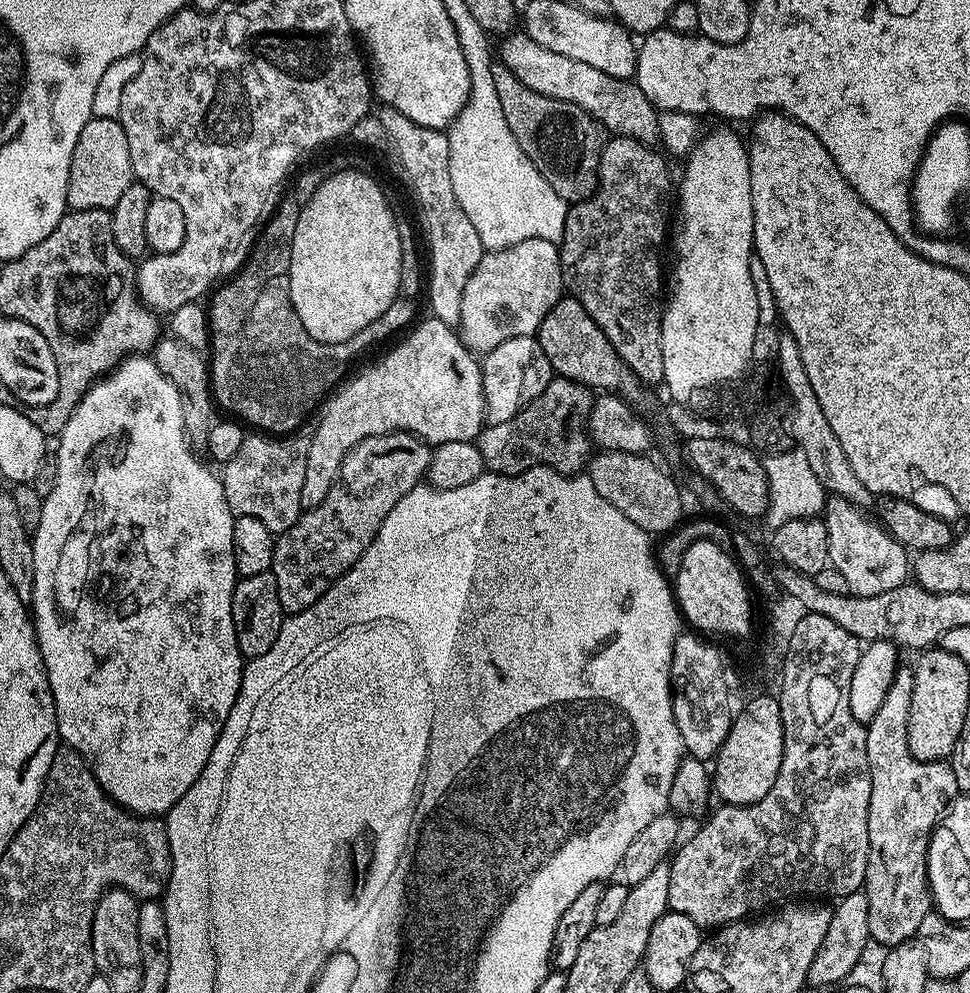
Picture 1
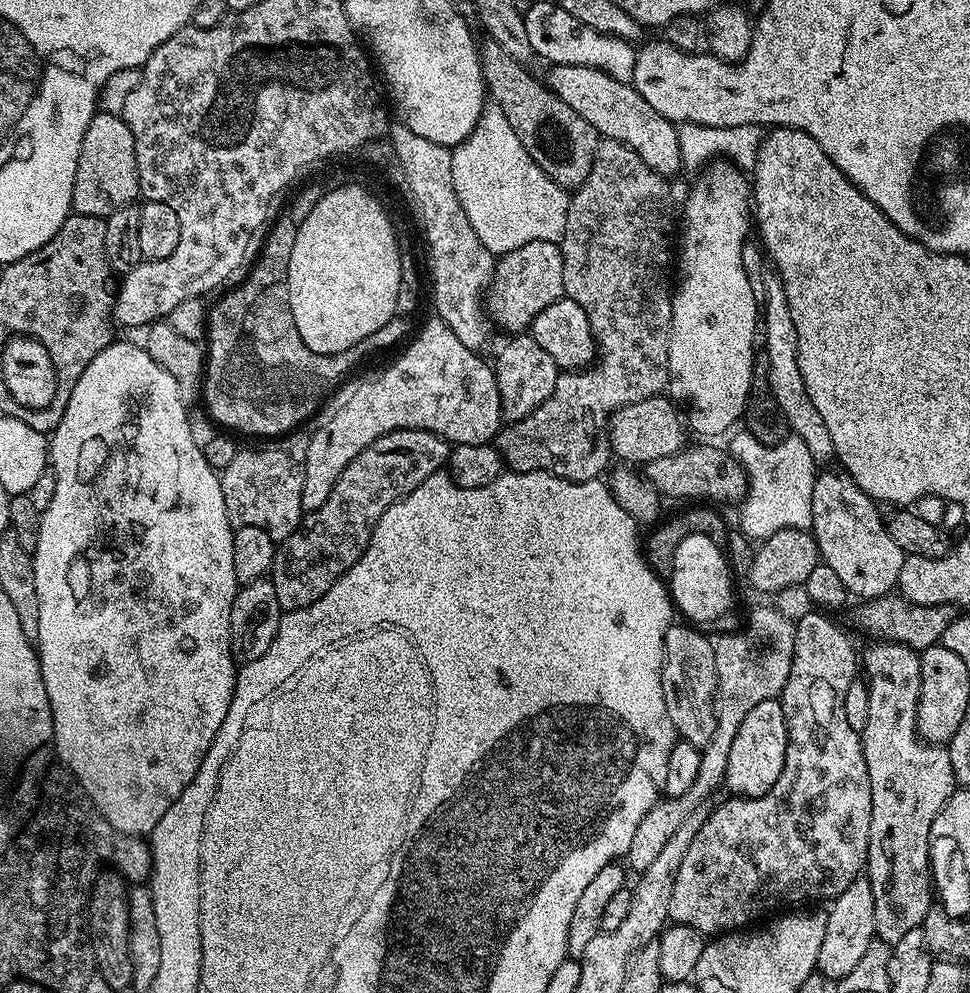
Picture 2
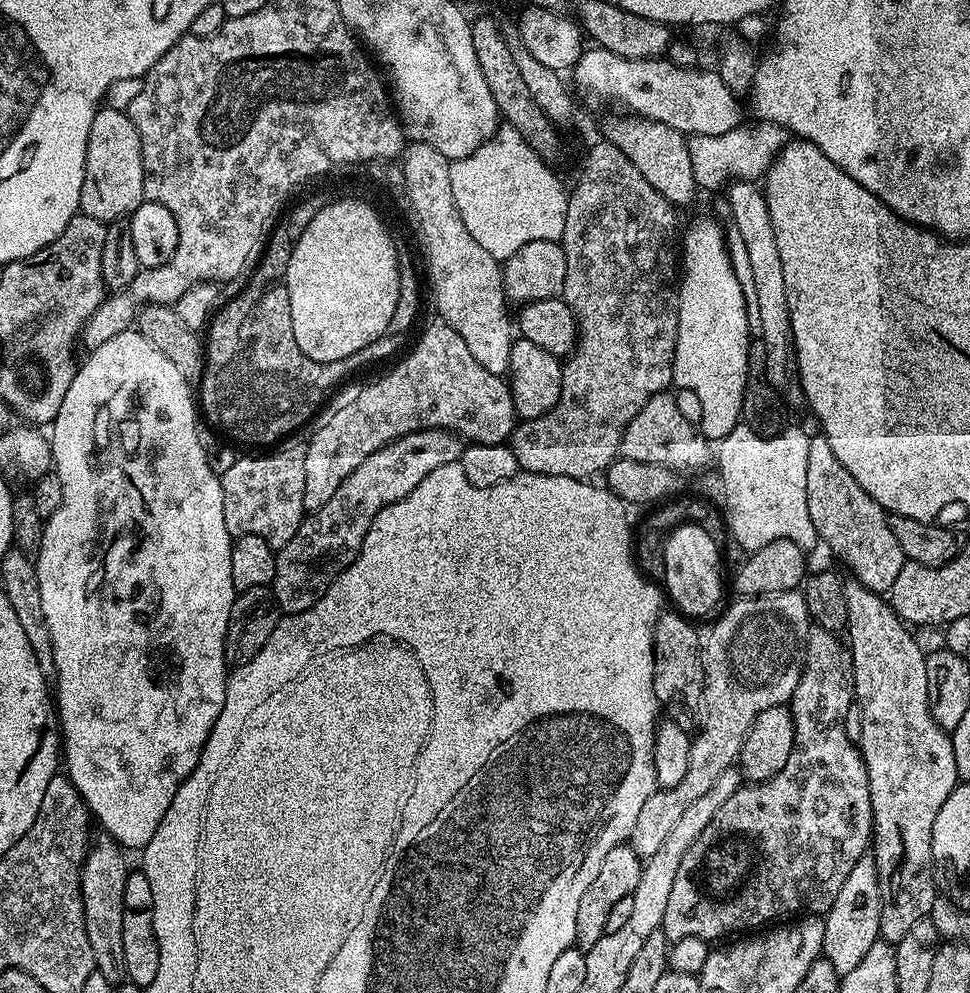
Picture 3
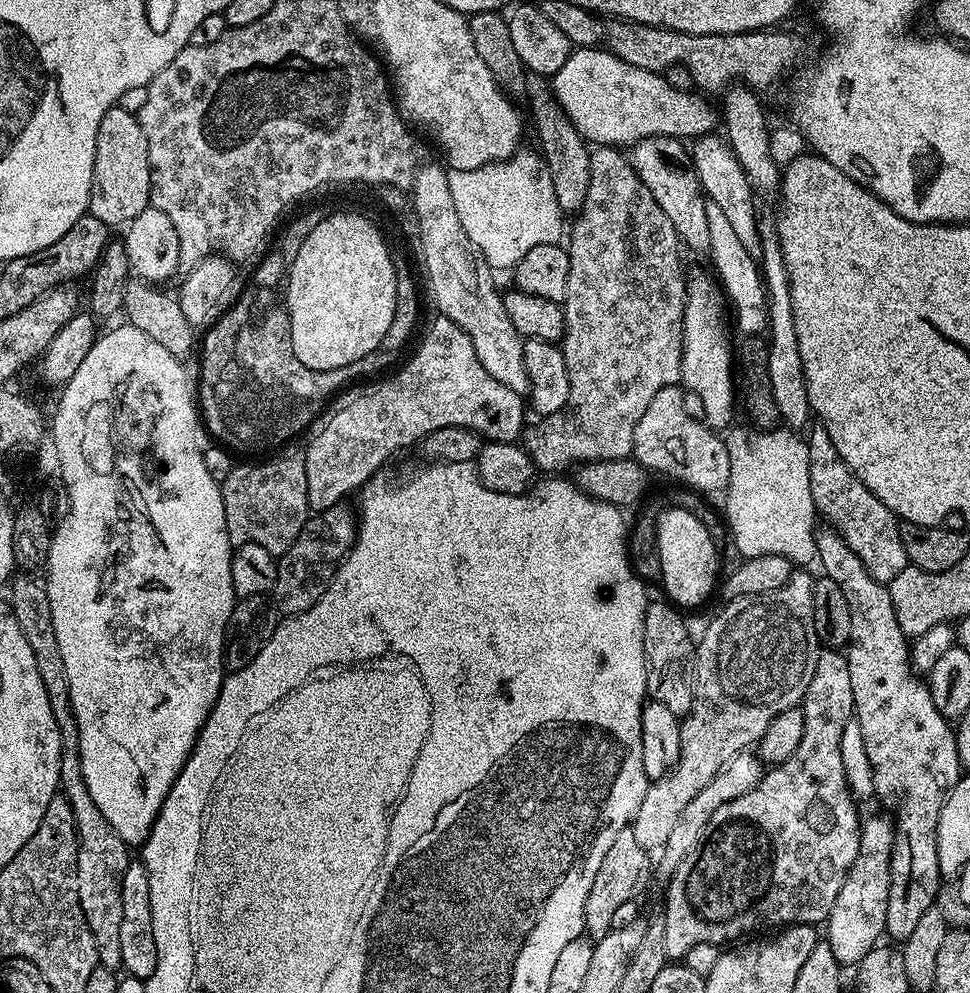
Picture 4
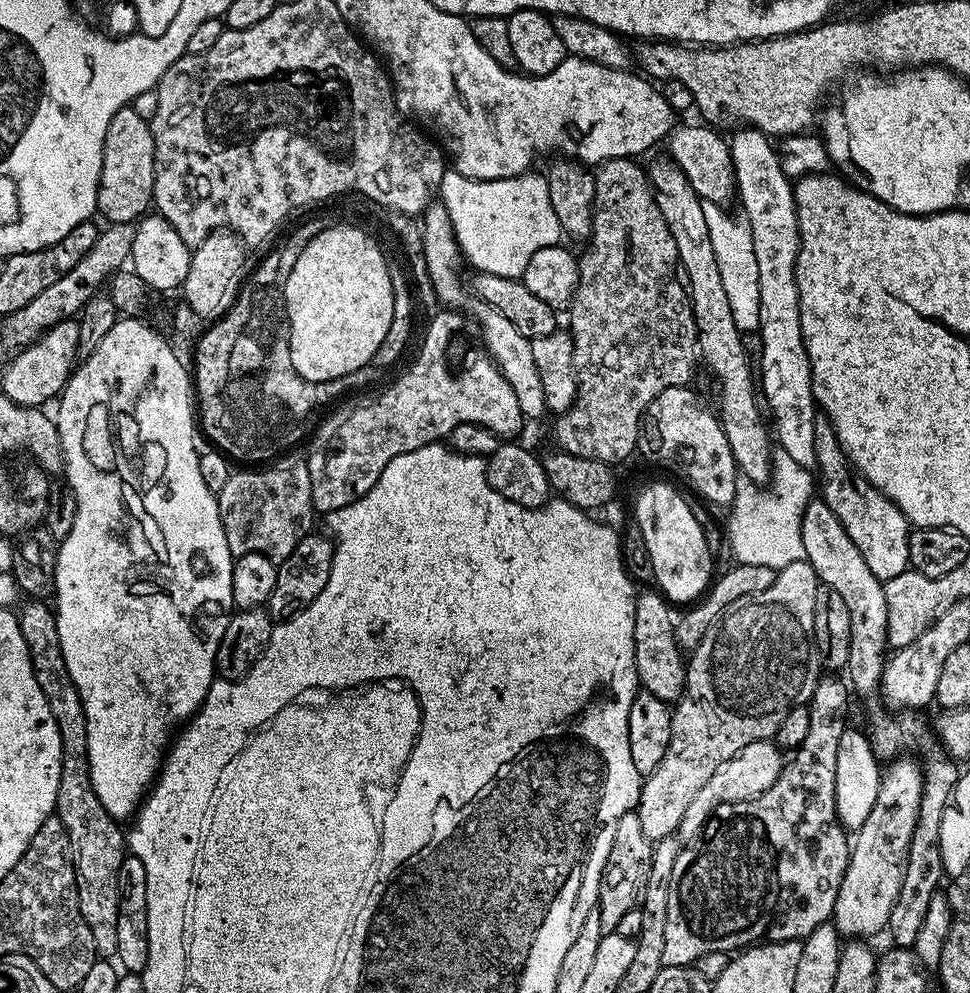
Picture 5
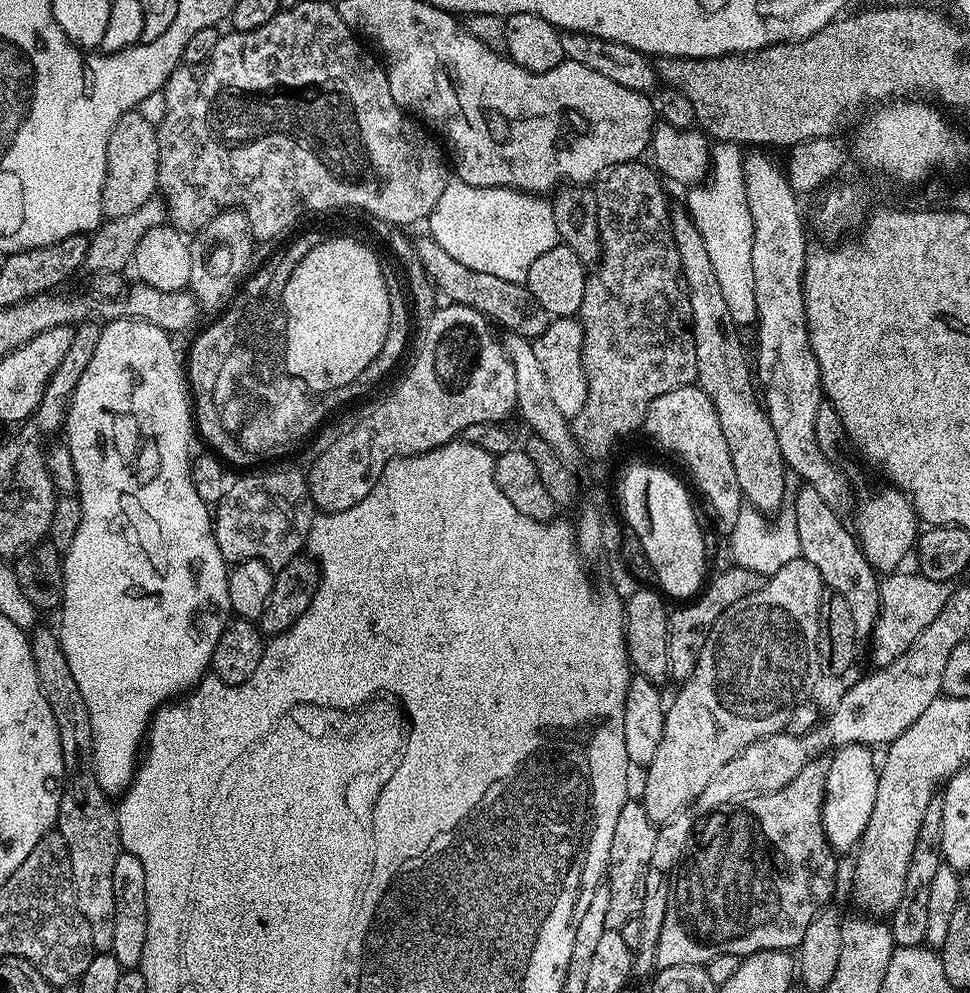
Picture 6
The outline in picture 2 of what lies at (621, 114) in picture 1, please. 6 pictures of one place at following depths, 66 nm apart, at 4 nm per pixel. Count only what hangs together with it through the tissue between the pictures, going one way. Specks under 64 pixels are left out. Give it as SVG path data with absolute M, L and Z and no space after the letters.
M554 64L547 70L546 87L559 100L566 102L570 110L582 114L582 118L586 118L586 122L590 122L603 139L617 140L630 146L630 150L634 150L634 154L638 154L650 170L662 177L672 178L675 172L681 171L677 125L662 118L662 114L658 114L658 110L654 110L654 106L650 106L650 102L646 102L646 98L642 98L642 94L638 94L631 84L618 82L601 68L590 66Z

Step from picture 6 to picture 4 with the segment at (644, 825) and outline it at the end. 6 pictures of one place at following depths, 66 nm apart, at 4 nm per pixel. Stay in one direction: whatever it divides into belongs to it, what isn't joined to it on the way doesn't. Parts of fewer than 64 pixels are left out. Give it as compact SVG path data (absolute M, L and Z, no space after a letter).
M626 827L614 838L614 843L610 845L610 850L606 850L606 858L602 858L602 866L598 866L598 874L594 878L594 886L590 886L590 894L586 898L584 907L584 930L593 941L606 938L606 934L613 929L614 914L618 914L618 909L626 902L643 897L643 892L647 890L648 883L654 880L654 860L650 857L649 849L638 846L638 841L634 839L631 827Z

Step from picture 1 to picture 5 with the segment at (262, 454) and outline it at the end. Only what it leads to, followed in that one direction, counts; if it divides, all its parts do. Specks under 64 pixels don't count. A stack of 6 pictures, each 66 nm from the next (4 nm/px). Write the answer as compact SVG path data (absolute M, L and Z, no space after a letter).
M290 455L267 466L248 466L243 469L245 472L233 471L226 486L222 486L218 493L226 548L232 551L233 557L262 554L279 562L285 560L294 546L313 531L314 509L308 461L303 455Z

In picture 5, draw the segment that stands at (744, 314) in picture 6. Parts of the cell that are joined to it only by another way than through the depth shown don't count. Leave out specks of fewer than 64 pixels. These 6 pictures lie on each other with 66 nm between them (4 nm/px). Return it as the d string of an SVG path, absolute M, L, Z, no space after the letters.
M705 203L706 226L710 230L710 242L714 246L714 258L722 277L722 287L726 289L726 299L730 301L730 314L734 317L734 326L743 332L755 332L760 326L760 307L762 293L758 290L758 262L754 259L754 242L743 219L735 220L727 216L719 204Z

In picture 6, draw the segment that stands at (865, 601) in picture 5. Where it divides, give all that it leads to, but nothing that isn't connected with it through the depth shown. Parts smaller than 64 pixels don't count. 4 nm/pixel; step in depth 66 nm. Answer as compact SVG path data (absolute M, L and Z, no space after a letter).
M806 483L799 485L796 497L791 497L790 510L797 522L800 555L818 570L825 585L831 591L842 594L846 598L846 606L850 606L850 614L854 617L854 630L857 634L871 633L879 616L880 580L878 573L860 549L860 541L844 526L839 513L830 510L825 500L814 490L814 486Z

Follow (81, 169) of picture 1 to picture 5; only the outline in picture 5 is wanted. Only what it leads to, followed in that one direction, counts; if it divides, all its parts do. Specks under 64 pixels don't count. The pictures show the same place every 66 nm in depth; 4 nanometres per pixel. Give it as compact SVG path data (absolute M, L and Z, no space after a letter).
M131 106L118 110L118 114L114 114L114 118L110 118L110 126L106 126L106 138L102 146L102 174L100 175L100 185L98 186L98 198L96 199L97 213L102 217L105 216L105 221L108 224L132 224L139 221L141 217L149 211L152 204L152 187L154 186L154 138L152 137L152 125L149 121L143 120Z

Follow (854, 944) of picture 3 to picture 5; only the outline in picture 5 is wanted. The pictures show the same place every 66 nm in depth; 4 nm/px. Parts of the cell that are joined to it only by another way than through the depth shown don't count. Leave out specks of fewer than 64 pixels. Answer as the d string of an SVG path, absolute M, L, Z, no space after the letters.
M896 758L883 769L874 808L860 828L855 829L850 844L846 874L834 902L832 920L844 938L872 938L888 926L890 910L902 890L902 874L908 861L914 826L918 822L924 793L924 773L919 763Z

